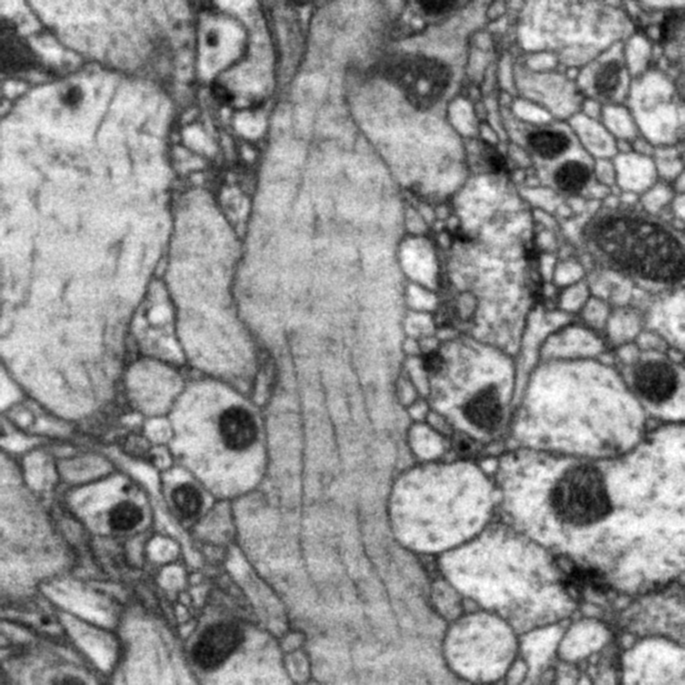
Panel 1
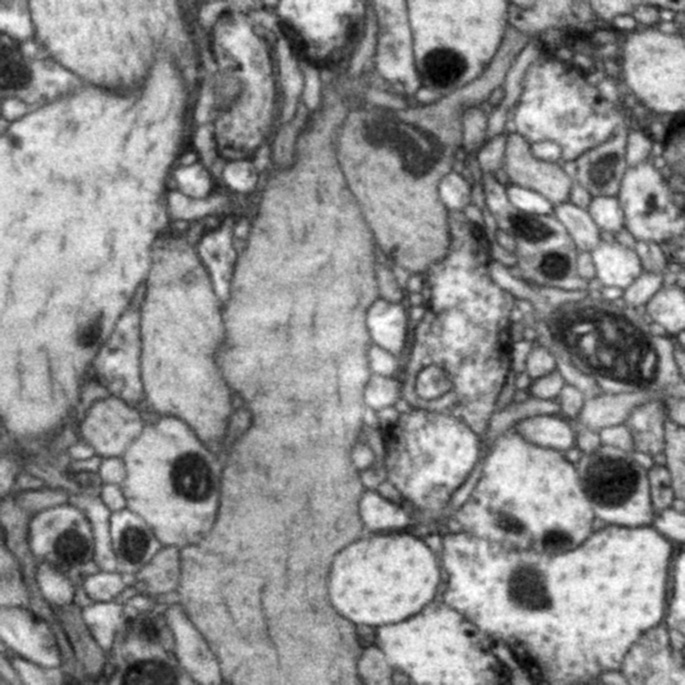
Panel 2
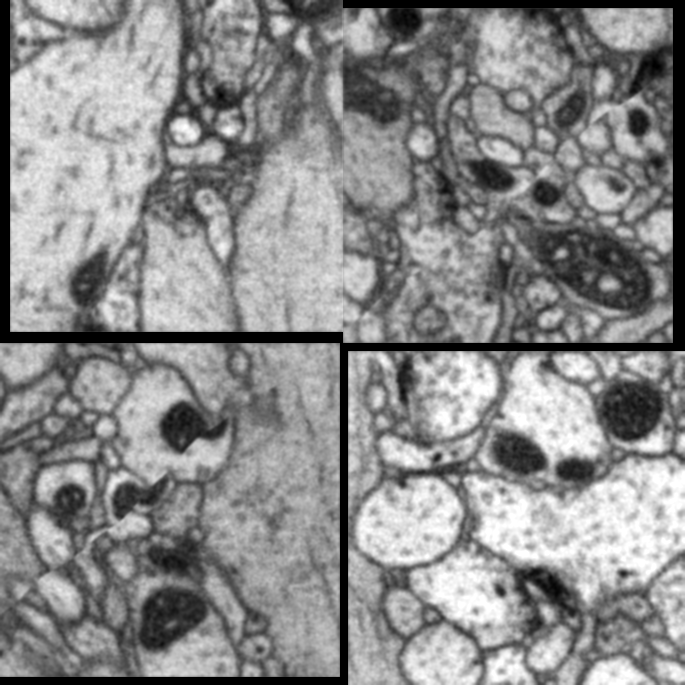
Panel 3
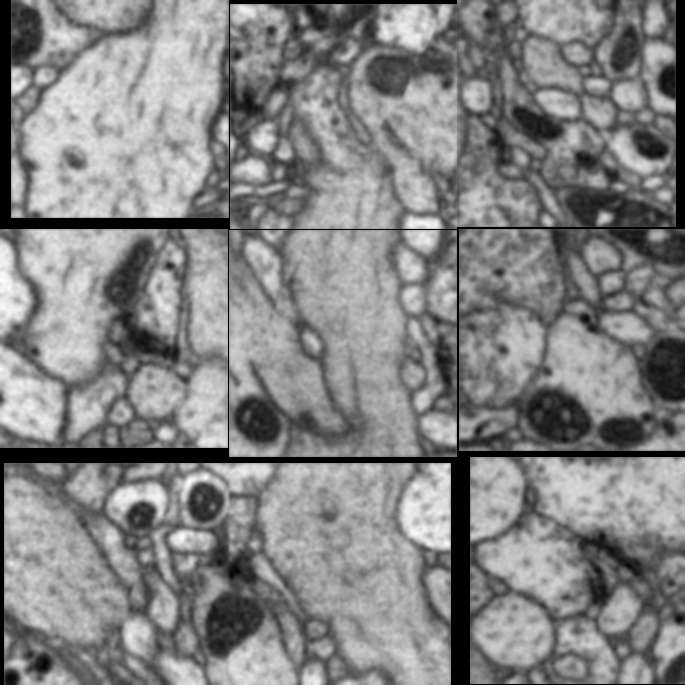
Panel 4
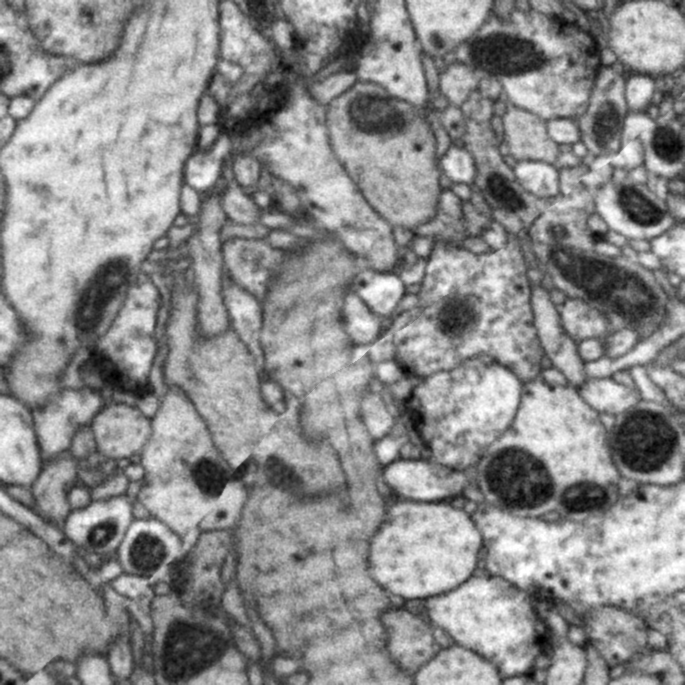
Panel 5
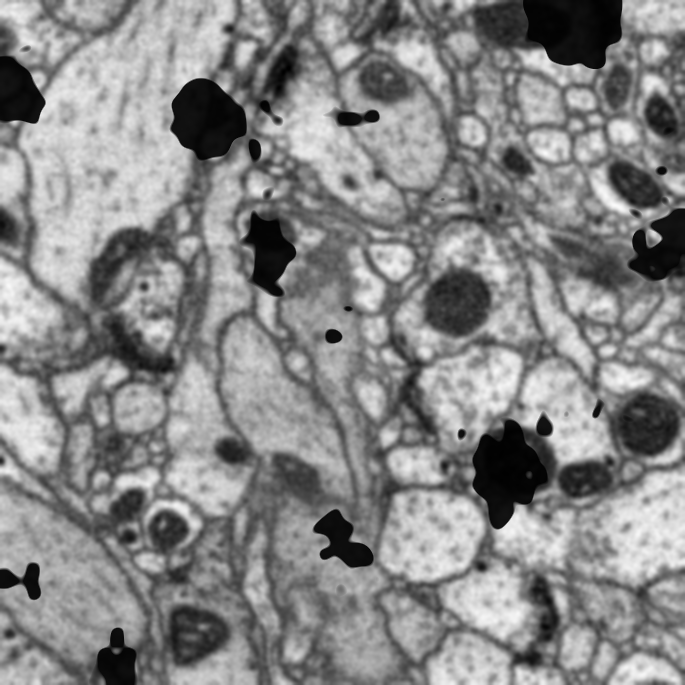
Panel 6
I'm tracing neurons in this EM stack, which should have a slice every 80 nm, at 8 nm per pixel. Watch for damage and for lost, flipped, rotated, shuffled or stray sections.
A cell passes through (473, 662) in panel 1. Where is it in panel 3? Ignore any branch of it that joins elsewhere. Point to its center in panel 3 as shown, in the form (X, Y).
(438, 659)

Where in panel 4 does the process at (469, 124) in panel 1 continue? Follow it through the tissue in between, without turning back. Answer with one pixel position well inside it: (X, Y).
(477, 96)

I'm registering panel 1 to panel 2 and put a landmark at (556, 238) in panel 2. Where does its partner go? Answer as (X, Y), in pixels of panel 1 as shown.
(569, 146)

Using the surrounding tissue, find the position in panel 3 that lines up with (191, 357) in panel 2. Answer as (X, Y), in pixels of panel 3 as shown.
(190, 307)

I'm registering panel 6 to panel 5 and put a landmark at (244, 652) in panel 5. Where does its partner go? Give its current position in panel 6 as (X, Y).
(250, 641)

